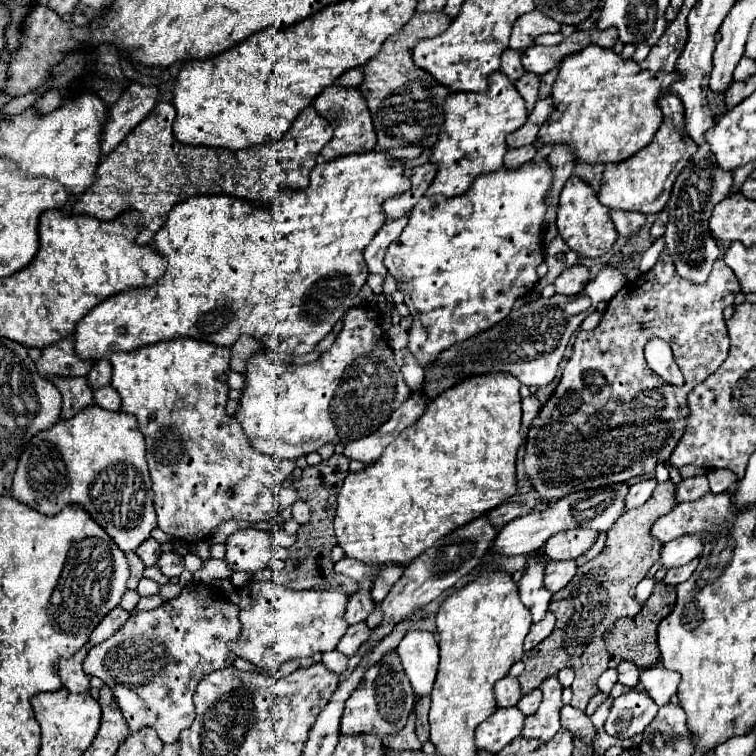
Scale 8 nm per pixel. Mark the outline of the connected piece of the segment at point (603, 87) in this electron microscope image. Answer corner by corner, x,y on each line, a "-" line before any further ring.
590,45
588,49
570,55
562,61
558,79
552,89
552,101
556,105
558,121
548,121
538,131
538,141
534,143
536,149
542,149
544,145
570,145
570,151
576,155
582,163
622,163
644,145
648,145
654,139
654,133
662,125
662,111
658,109
658,97
670,85
678,81
678,73
648,73
644,69
638,69
638,63
624,61
620,55
616,55
612,49
602,49
596,45

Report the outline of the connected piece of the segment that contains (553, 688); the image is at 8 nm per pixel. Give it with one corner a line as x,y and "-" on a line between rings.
556,675
548,677
542,685
540,691
544,693
540,709
526,717
524,731
522,735
528,739
540,739
540,741
550,741
558,729
560,729
560,709
562,709
562,685

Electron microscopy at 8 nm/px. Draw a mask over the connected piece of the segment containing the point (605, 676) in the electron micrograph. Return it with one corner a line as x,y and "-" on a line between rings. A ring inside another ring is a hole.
606,669
606,671
600,675
600,679
598,679
598,687
600,687
602,693
610,695
612,687
616,685
616,681
618,681
618,677
616,677
616,669

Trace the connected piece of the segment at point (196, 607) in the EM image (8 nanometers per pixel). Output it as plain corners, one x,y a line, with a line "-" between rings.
188,583
178,597
162,603
158,609
132,613
122,629
118,629
104,643
92,647
84,661
84,673
102,679
112,689
132,733
144,727
152,727
164,743
176,743
180,733
190,727
196,717
192,695
200,679
206,673
230,667
234,663
236,655
228,645
238,641
240,627
238,607
226,601
220,591
204,583

